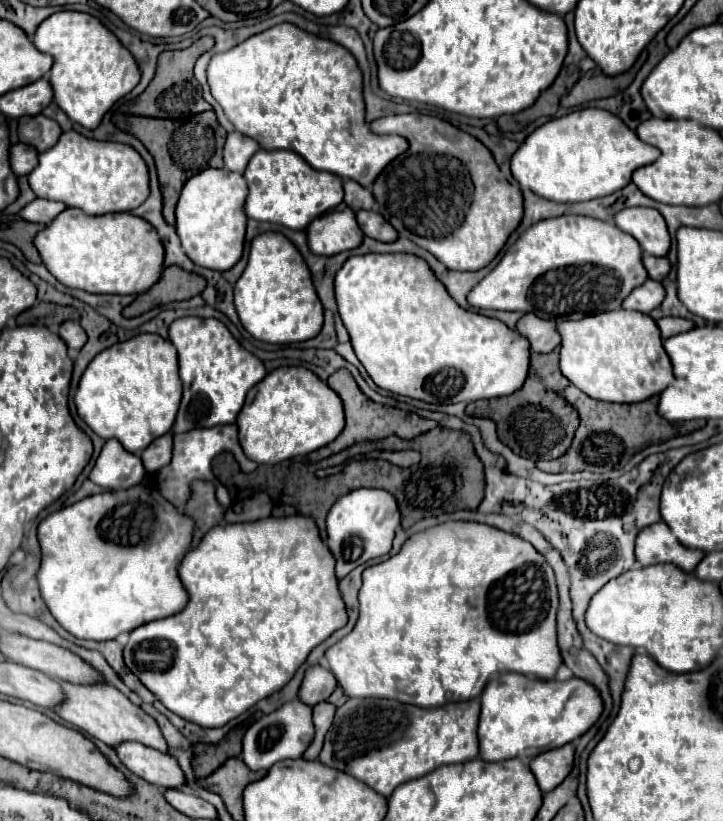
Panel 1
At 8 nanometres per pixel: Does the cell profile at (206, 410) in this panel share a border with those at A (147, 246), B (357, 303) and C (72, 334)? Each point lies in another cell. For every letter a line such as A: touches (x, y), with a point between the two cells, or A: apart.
A: apart
B: apart
C: apart

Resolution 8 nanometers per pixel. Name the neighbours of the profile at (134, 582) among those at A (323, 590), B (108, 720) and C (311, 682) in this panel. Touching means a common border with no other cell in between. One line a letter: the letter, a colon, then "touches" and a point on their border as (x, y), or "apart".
A: touches (184, 589)
B: apart
C: apart

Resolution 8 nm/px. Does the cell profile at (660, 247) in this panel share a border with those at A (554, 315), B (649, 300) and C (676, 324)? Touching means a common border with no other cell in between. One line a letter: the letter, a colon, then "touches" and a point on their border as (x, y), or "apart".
A: touches (630, 235)
B: apart
C: apart

